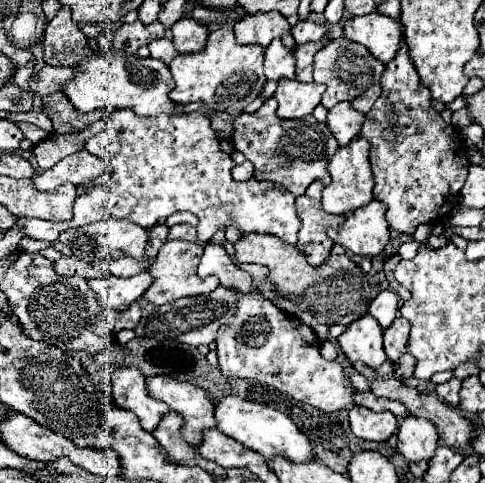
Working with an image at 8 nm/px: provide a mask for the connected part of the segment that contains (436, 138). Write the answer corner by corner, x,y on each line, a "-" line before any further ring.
401,38
397,56
381,74
381,96
365,116
361,136
371,144
371,168
375,174
375,198
387,204
387,222
397,232
413,234
419,224
445,218
453,208
467,178
469,154
461,148
461,136
431,108
431,94
419,84
409,60
409,48

